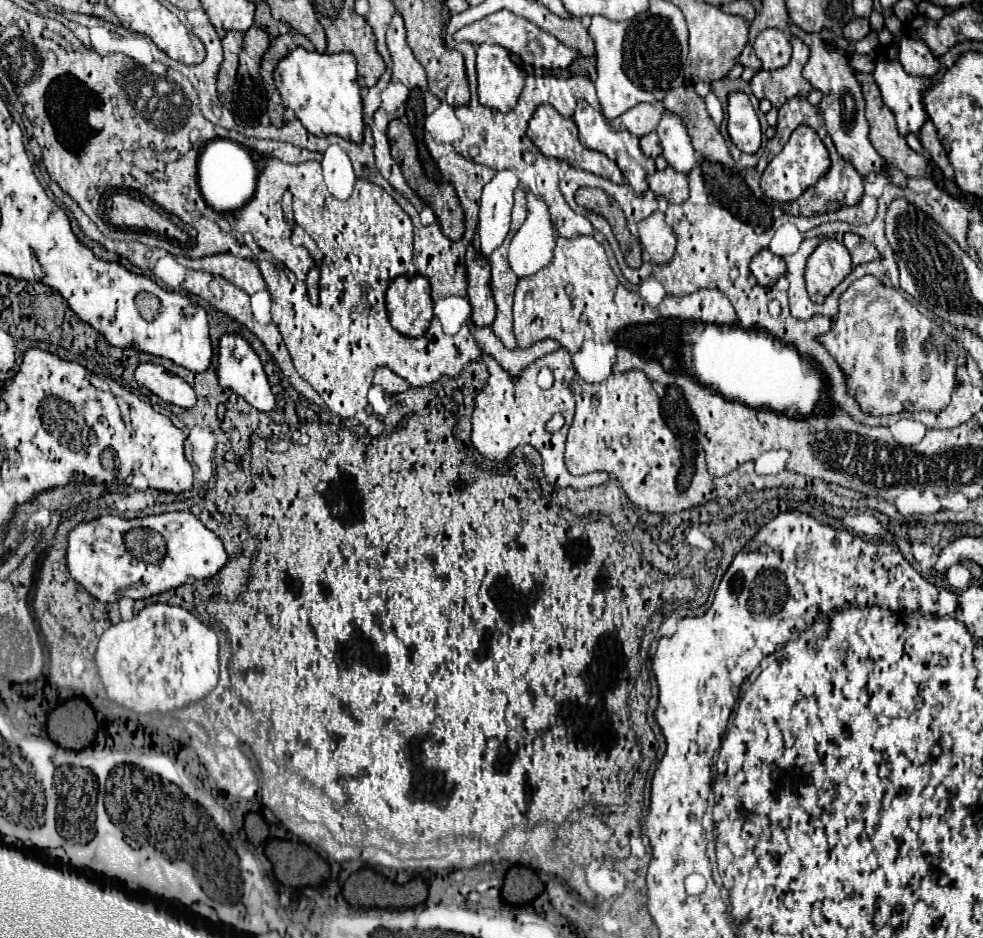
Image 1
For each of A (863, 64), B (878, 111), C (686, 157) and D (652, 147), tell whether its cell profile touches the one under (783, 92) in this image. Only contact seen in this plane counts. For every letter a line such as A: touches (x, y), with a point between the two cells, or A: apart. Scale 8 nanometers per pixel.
A: apart
B: apart
C: apart
D: apart

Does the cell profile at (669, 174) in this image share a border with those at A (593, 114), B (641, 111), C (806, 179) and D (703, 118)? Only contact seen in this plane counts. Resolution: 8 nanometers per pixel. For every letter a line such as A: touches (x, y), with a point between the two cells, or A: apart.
A: touches (646, 178)
B: apart
C: apart
D: apart

